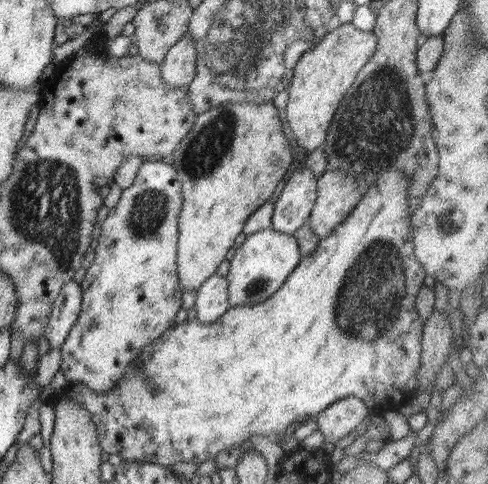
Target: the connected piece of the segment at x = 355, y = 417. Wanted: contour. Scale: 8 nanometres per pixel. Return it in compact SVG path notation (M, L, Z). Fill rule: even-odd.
M342 397L317 414L318 430L324 434L327 442L336 443L355 430L370 412L370 408L360 398Z

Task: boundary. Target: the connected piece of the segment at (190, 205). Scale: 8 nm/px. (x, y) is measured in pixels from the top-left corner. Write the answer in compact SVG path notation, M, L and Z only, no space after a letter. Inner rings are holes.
M238 101L219 104L197 116L194 127L190 130L190 133L180 141L176 150L170 155L168 161L177 172L178 183L181 184L183 194L183 203L178 219L179 235L177 238L177 272L179 285L182 290L196 290L207 278L210 278L210 276L217 272L217 268L222 263L222 260L226 258L228 250L233 247L234 239L243 231L247 218L272 196L274 188L278 186L278 182L282 179L286 179L288 176L288 168L290 168L290 164L292 164L293 152L290 143L288 143L288 139L282 134L282 124L280 124L278 114L280 114L280 118L283 120L283 113L279 112L276 107L274 107L274 103L270 101L254 101L253 103L250 101Z

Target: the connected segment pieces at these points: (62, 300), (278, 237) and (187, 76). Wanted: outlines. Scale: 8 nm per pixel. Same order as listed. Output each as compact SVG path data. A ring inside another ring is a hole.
M74 280L60 289L43 332L52 349L62 346L69 330L77 321L81 311L82 295L80 285Z
M272 228L249 234L236 250L225 277L228 281L229 303L232 307L257 305L272 296L284 284L294 268L300 264L302 254L294 235L278 232Z
M186 34L168 50L159 66L160 75L166 84L174 88L188 88L196 74L195 40Z

